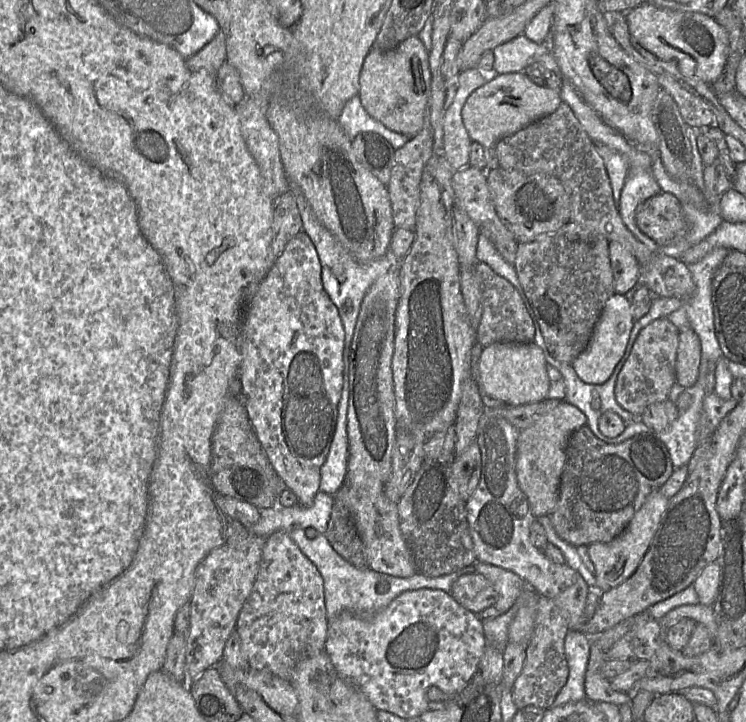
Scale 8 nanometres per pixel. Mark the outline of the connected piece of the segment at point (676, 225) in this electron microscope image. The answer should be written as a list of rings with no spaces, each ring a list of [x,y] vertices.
[[[666,192],[642,203],[636,210],[635,220],[638,228],[659,247],[677,242],[688,229],[680,201]]]

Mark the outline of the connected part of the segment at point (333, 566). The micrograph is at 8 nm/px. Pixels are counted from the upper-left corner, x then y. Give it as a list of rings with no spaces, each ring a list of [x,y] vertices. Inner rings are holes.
[[[319,490],[311,506],[303,507],[297,504],[283,507],[274,505],[267,511],[261,511],[259,521],[251,529],[248,529],[252,534],[265,539],[276,531],[284,531],[292,538],[303,554],[316,566],[323,578],[328,620],[335,618],[342,612],[350,612],[359,616],[372,616],[387,607],[398,595],[410,590],[428,588],[441,589],[450,593],[453,584],[461,576],[473,573],[472,566],[467,566],[438,577],[426,577],[417,573],[411,577],[401,578],[376,572],[369,567],[356,568],[343,559],[326,538],[333,503],[333,496]]]

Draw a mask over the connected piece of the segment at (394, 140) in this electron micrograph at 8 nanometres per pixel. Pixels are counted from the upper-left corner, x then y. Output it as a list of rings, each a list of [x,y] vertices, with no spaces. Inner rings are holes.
[[[359,95],[347,101],[338,122],[350,139],[360,133],[375,133],[388,141],[394,150],[401,148],[409,139],[406,135],[389,130],[373,119],[362,106]]]

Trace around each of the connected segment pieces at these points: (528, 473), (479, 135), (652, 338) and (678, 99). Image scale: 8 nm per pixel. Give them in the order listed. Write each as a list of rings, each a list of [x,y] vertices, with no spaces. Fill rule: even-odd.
[[[562,401],[527,428],[520,430],[516,450],[516,475],[519,487],[527,497],[531,512],[536,518],[547,516],[555,508],[559,498],[568,440],[586,423],[587,418],[582,411]]]
[[[523,72],[498,74],[476,89],[462,108],[462,120],[470,139],[484,148],[555,112],[562,103],[560,93],[532,82]]]
[[[667,318],[656,319],[640,331],[615,384],[616,401],[622,408],[641,416],[649,405],[668,400],[676,382],[675,364],[680,332]]]
[[[666,75],[656,76],[661,87],[673,98],[683,121],[694,130],[705,130],[715,124],[715,117],[702,101]]]

